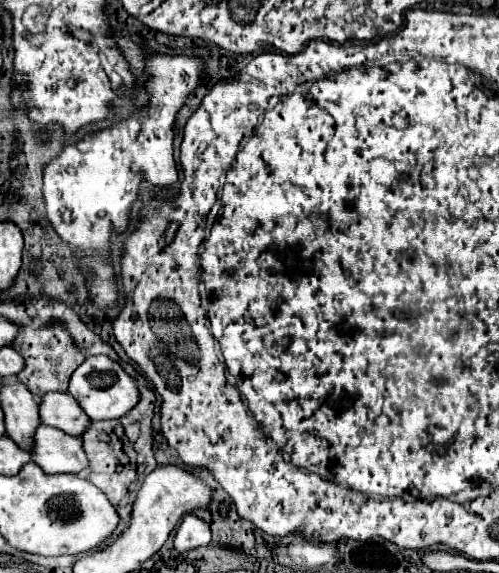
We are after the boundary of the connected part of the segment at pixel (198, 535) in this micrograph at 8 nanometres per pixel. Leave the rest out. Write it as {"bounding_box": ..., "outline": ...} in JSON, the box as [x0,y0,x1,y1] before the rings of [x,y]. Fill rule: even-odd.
{"bounding_box":[174,515,210,551],"outline":[[[186,515],[182,519],[182,525],[176,531],[174,537],[174,549],[176,551],[192,551],[194,547],[202,547],[210,543],[210,527],[196,515]]]}

